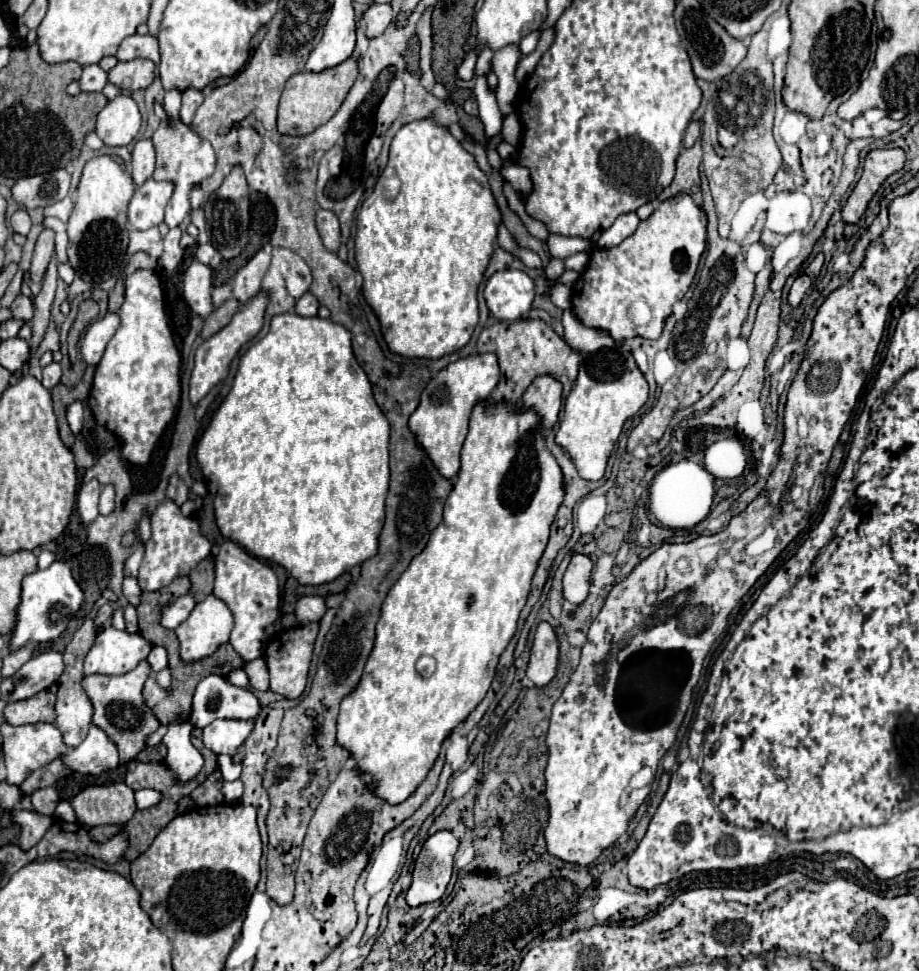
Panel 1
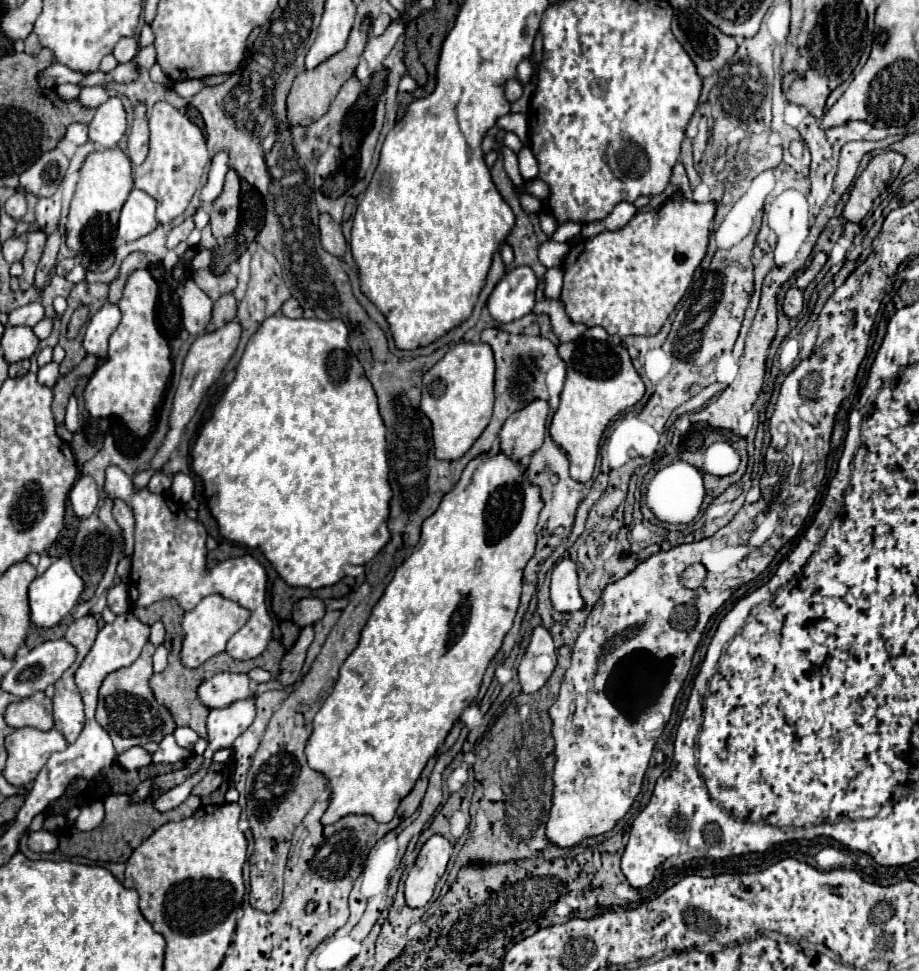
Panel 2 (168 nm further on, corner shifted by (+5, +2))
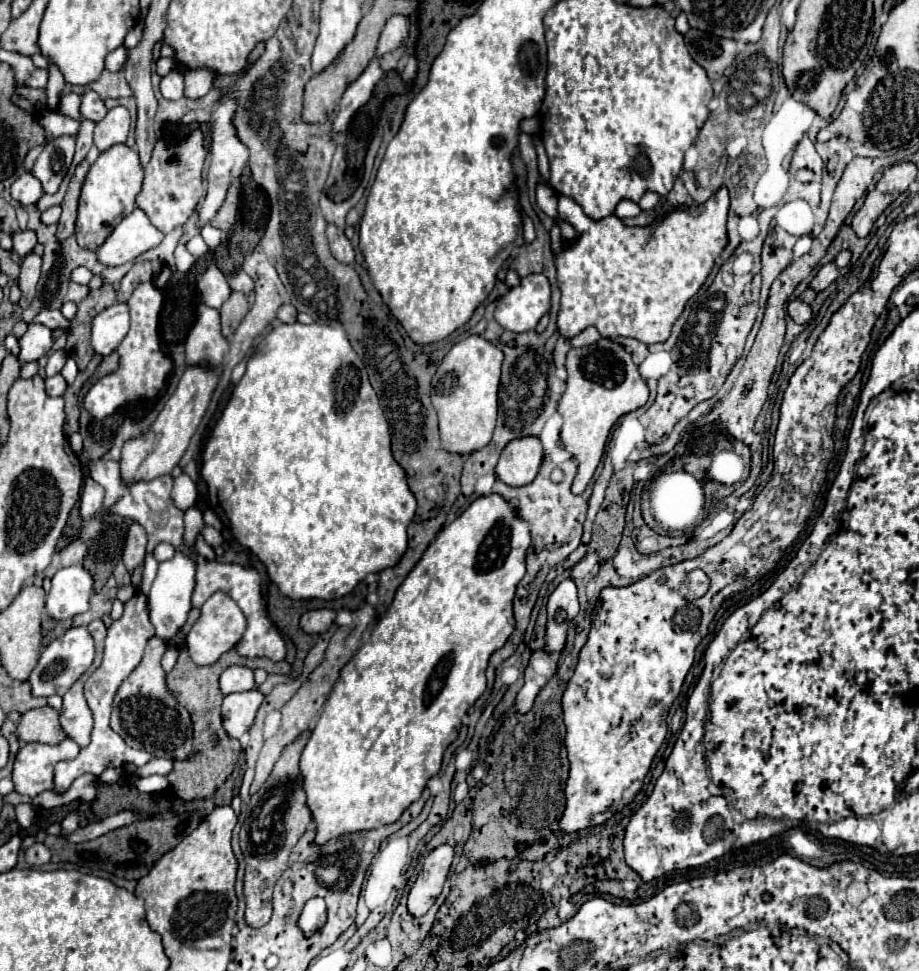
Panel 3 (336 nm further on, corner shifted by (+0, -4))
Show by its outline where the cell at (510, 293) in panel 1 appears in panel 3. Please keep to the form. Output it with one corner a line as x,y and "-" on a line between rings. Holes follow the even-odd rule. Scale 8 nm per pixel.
530,274
530,276
522,278
520,284
516,288
512,288
504,298
498,300
494,316
496,316
496,320
502,328
506,328
514,334
522,334
522,332
534,330
536,324
540,322
540,318
548,312
550,312
550,284
548,284
548,278
544,274

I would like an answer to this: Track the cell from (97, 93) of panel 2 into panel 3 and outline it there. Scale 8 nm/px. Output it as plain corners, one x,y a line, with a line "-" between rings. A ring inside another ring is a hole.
92,90
84,92
82,94
82,104
80,104
80,114
82,118
88,118
88,120
94,120
94,122
100,122
104,116
106,116
106,106
104,102
100,100
100,96

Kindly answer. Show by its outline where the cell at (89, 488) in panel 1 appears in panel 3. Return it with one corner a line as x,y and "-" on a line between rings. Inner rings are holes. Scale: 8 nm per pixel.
86,476
84,486
82,486
82,494
80,494
82,518
88,520
90,516
94,516
102,508
102,500
104,500
104,488
98,482
94,482
90,476

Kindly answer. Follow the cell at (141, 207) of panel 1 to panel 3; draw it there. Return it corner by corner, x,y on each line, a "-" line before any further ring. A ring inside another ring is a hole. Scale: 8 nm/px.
136,208
112,230
106,242
98,246
96,258
104,266
122,266
124,262
130,262
146,250
158,246
162,238
164,234
152,226
140,208

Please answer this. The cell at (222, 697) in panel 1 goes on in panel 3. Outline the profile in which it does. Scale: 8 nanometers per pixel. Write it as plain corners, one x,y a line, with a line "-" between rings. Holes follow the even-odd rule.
228,666
222,674
220,674
220,692
232,694
232,692
244,692
244,690
252,690
256,688
254,682
254,672
246,666

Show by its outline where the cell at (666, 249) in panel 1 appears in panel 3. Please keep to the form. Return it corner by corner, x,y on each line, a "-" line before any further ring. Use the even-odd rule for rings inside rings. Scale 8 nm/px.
720,186
704,204
684,206
672,210
664,220
650,226
624,226
614,214
592,220
584,210
568,196
560,196
558,216
574,226
576,240
562,240
562,250
554,254
558,272
558,286
562,292
562,304
558,312
558,332
564,338
578,336
584,328
594,326
604,338
630,336
644,344
664,342
670,336
672,324
684,310
684,304
700,290
712,272
714,260
728,246
726,220
728,220
728,188

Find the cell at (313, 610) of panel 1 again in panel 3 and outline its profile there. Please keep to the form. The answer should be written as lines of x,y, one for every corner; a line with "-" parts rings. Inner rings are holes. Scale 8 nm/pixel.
328,608
312,610
300,618
300,628
308,634
322,634
334,624
334,618
336,618
334,610
328,610

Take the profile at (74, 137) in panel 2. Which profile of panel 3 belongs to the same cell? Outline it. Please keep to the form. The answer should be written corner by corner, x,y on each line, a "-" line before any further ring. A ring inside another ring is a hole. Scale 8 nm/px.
44,112
38,116
38,124
44,128
46,136
50,138
58,138
58,136
76,136
80,122
72,120
68,116
60,116
58,112

